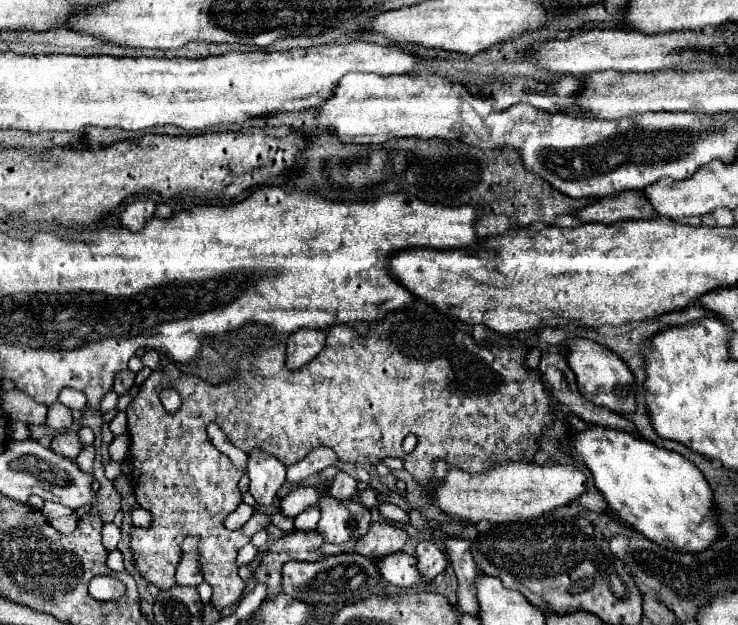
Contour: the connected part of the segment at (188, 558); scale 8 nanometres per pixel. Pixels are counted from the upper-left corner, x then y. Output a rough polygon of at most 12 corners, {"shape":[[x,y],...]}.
{"shape":[[199,538],[183,540],[177,584],[199,586]]}

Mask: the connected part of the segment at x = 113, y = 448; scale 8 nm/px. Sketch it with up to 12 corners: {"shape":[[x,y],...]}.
{"shape":[[117,436],[109,454],[115,462],[127,458],[129,436]]}

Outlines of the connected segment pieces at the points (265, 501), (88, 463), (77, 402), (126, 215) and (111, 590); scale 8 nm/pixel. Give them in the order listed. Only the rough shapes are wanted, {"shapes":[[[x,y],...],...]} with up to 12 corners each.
{"shapes":[[[269,452],[247,454],[249,492],[269,506],[285,482],[285,466]],[[93,446],[81,450],[73,462],[79,470],[93,476]],[[63,388],[59,394],[67,408],[83,410],[85,394],[75,388]],[[151,200],[131,202],[121,214],[121,226],[139,232],[153,216]],[[95,576],[88,591],[95,600],[117,600],[125,585],[111,576]]]}

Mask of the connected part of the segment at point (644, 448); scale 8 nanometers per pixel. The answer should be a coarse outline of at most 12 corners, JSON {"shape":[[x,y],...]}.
{"shape":[[605,426],[561,446],[649,540],[715,540],[711,488],[687,458]]}

